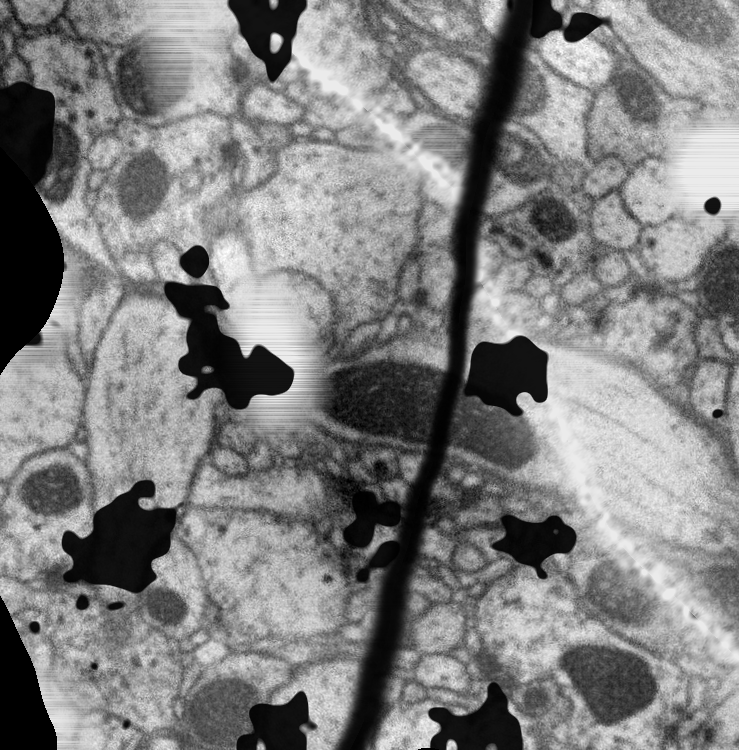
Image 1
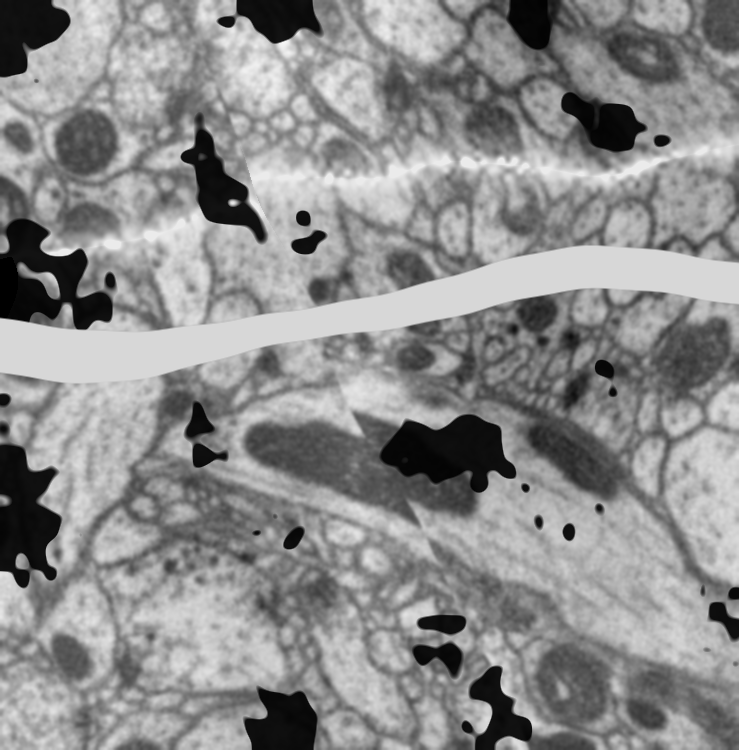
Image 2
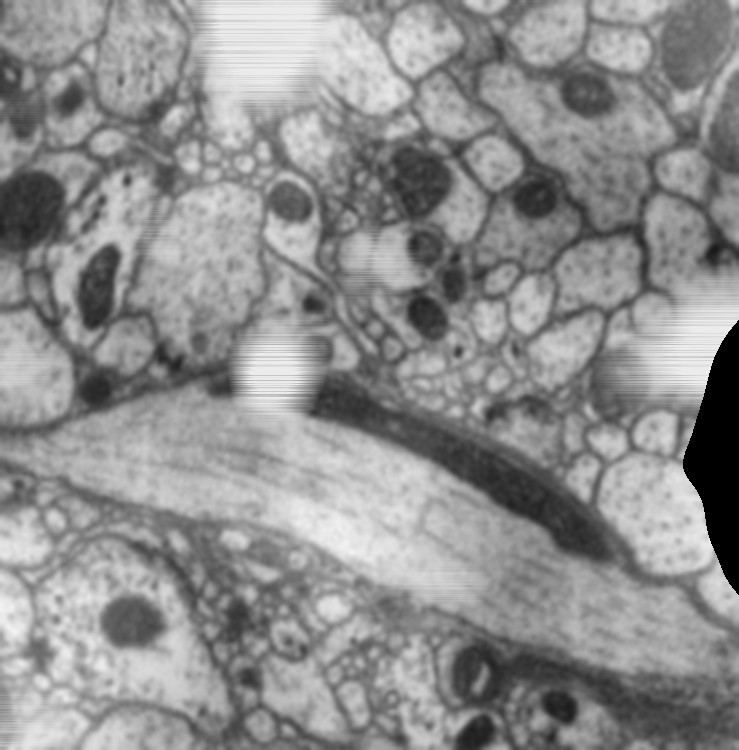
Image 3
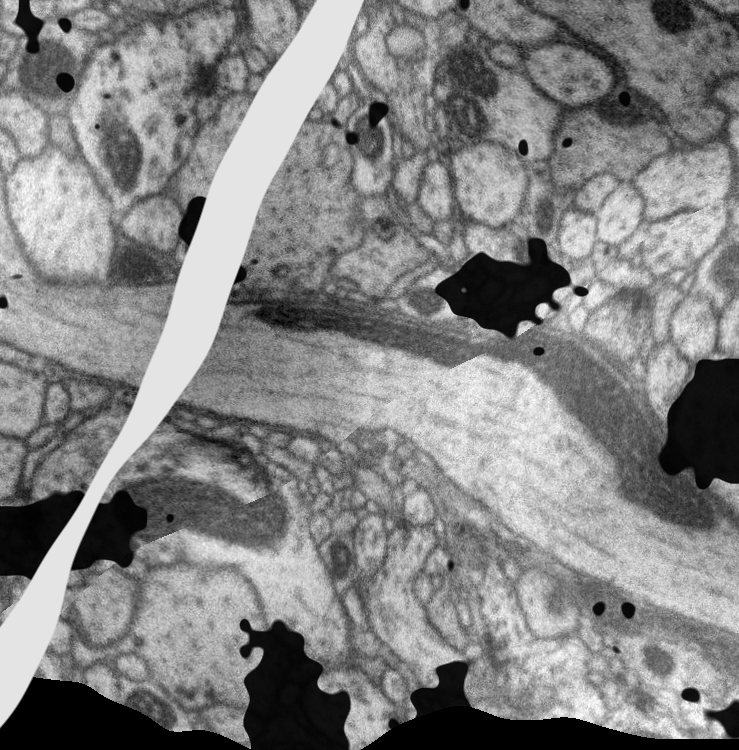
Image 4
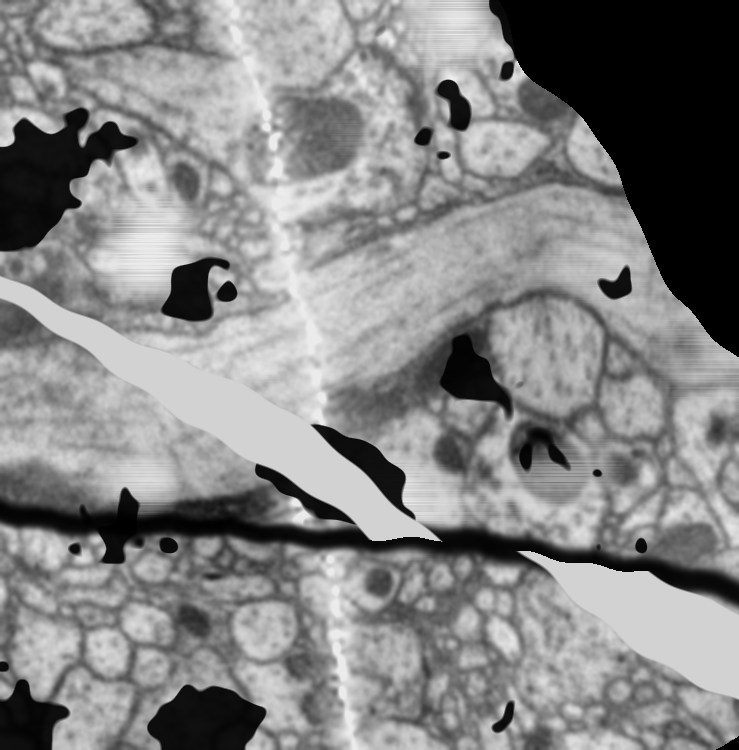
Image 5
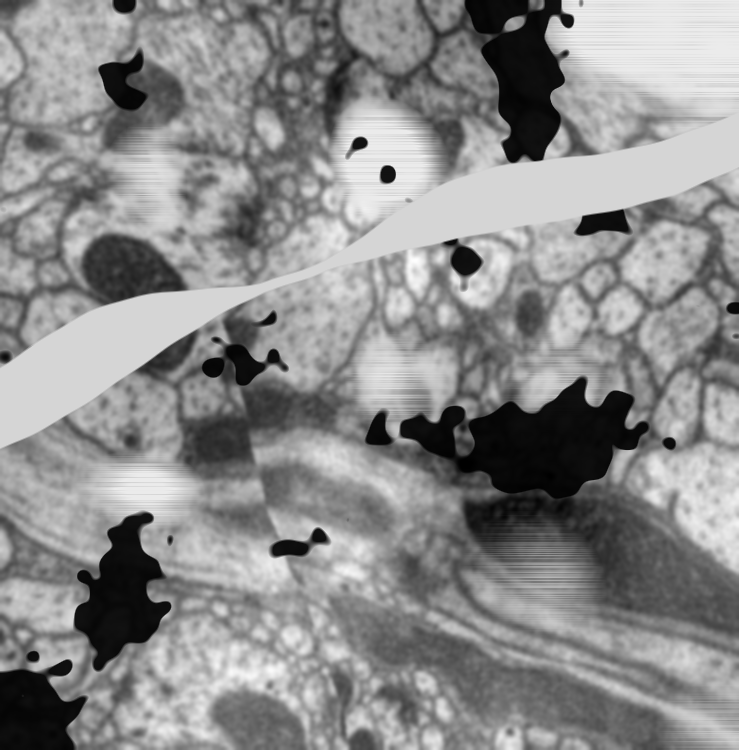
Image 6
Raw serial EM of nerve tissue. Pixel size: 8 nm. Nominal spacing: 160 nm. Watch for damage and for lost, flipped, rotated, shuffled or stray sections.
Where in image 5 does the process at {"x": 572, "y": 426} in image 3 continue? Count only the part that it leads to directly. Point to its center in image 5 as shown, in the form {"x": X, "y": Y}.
{"x": 30, "y": 593}

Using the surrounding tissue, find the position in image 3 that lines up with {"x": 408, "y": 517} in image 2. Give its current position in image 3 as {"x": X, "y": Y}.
{"x": 301, "y": 507}

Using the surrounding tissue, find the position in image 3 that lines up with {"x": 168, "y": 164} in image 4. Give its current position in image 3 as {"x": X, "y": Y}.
{"x": 137, "y": 274}

